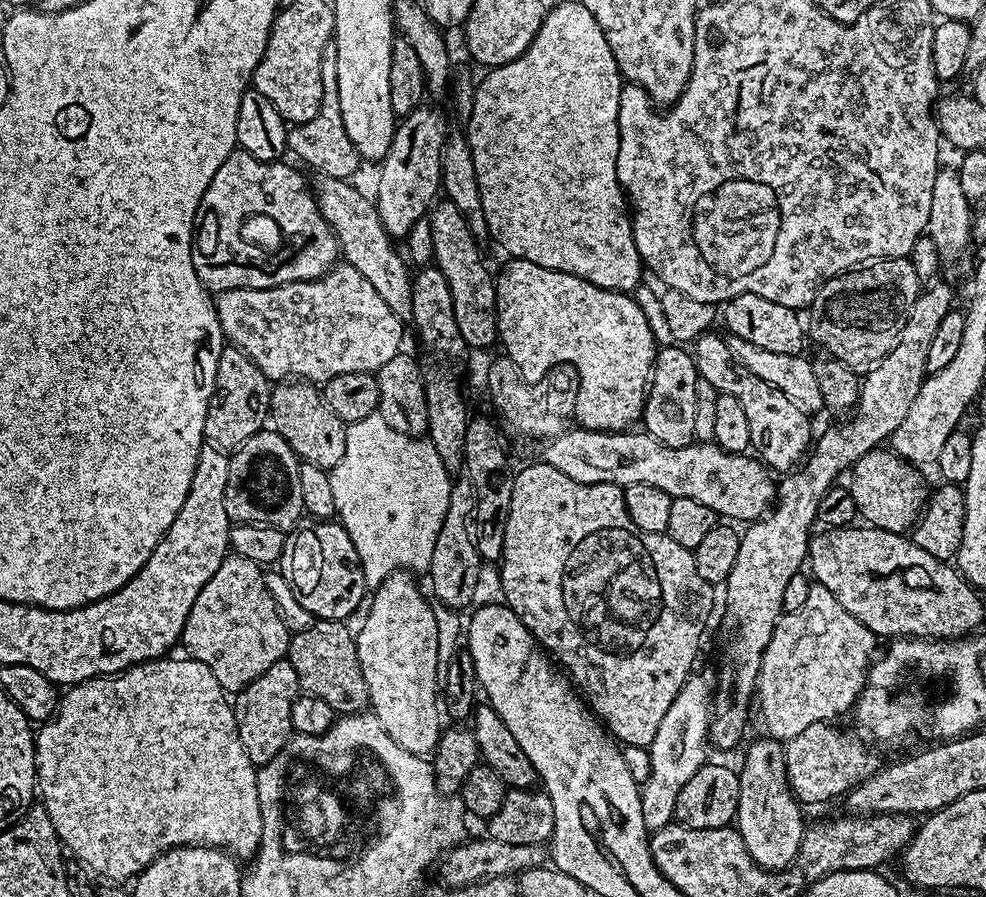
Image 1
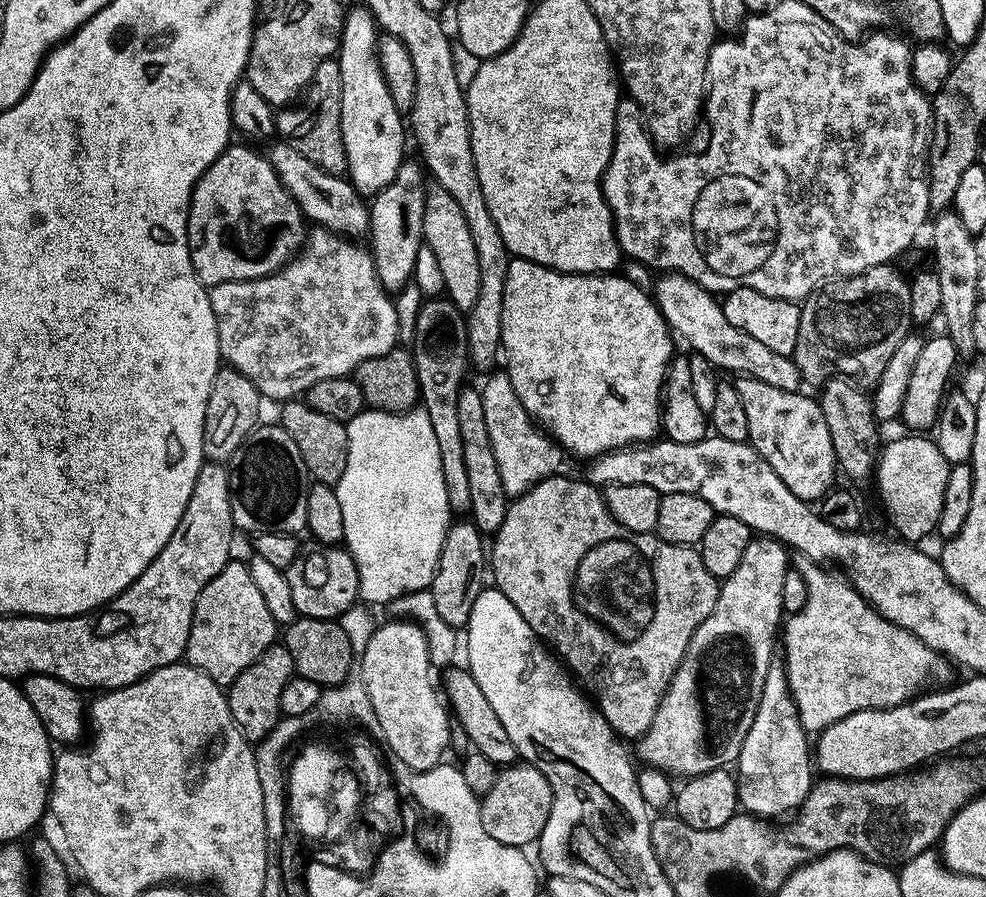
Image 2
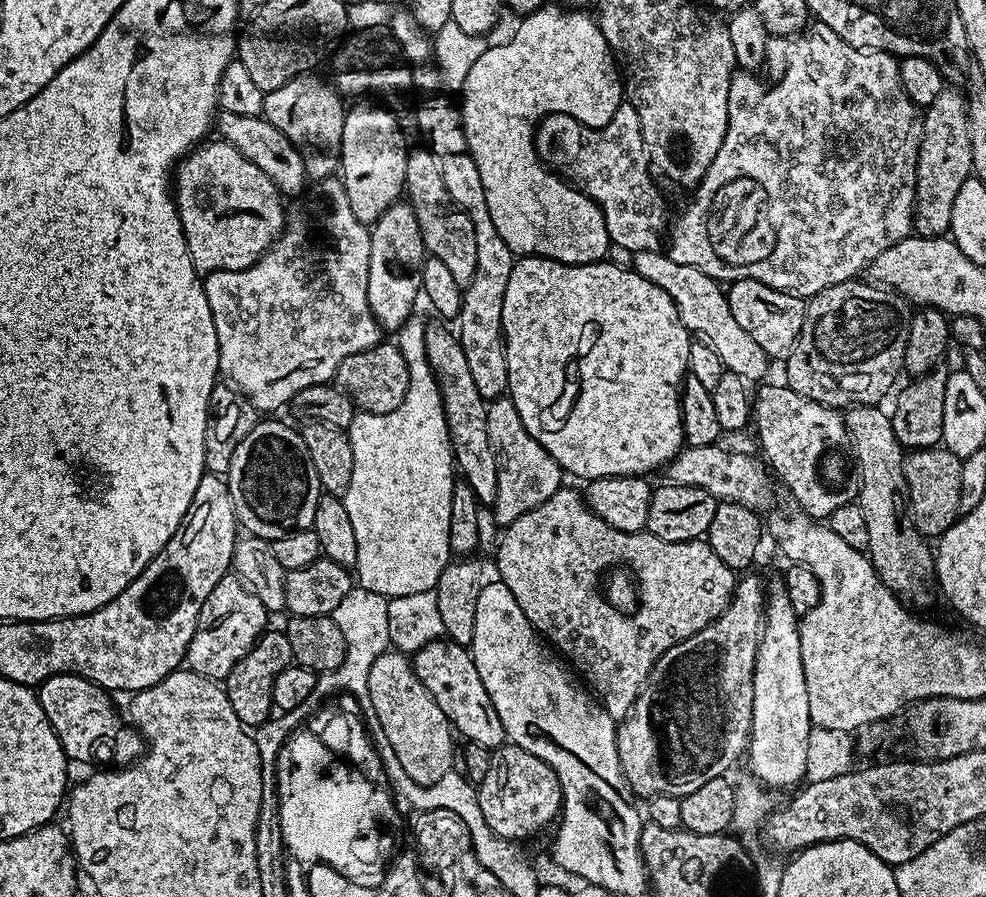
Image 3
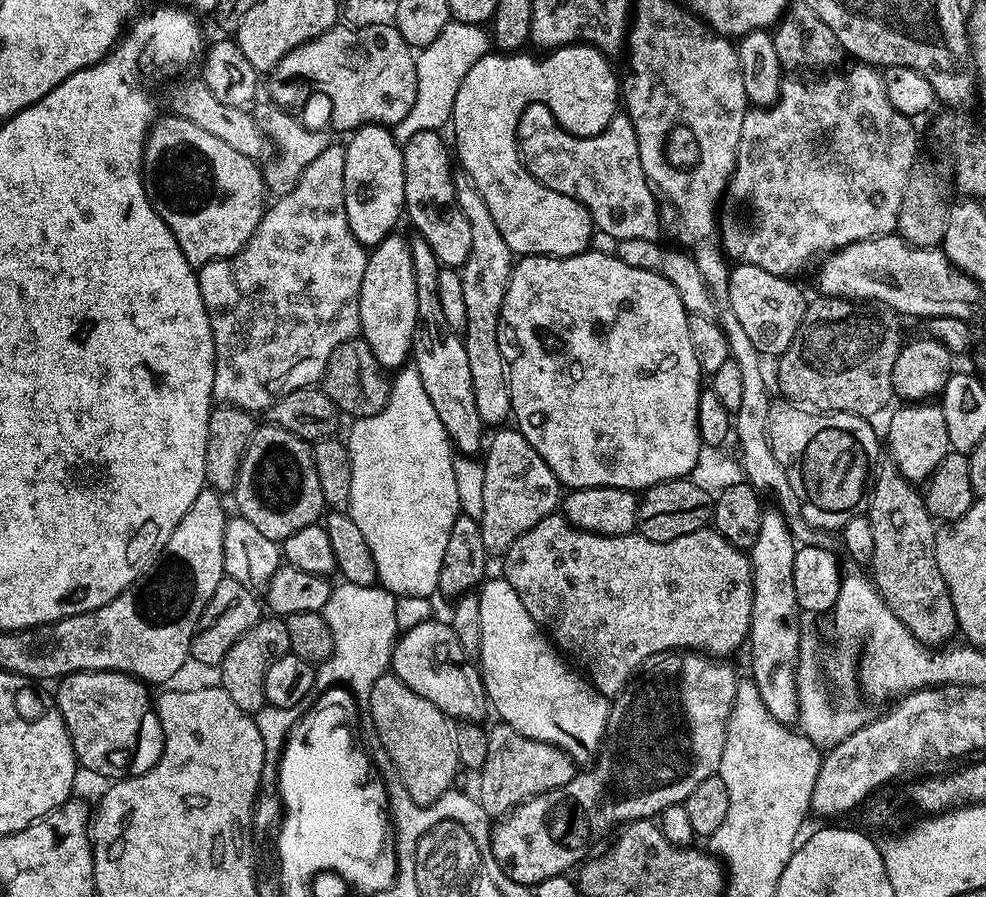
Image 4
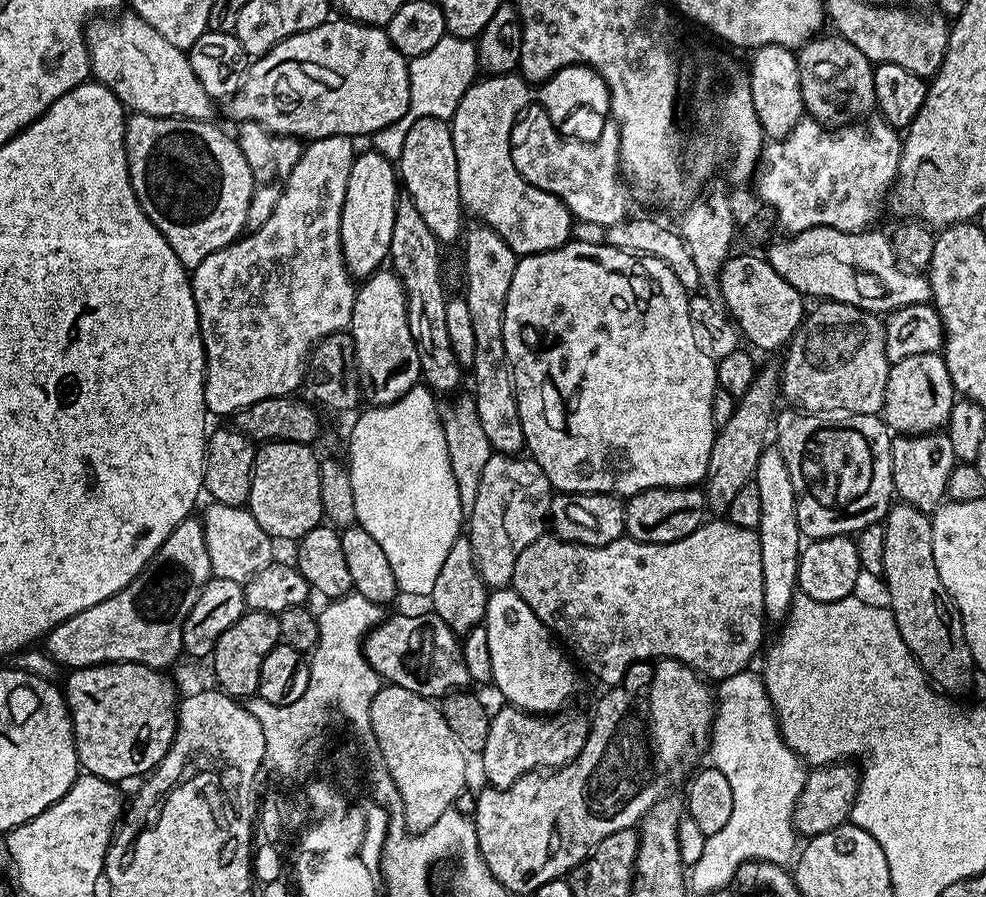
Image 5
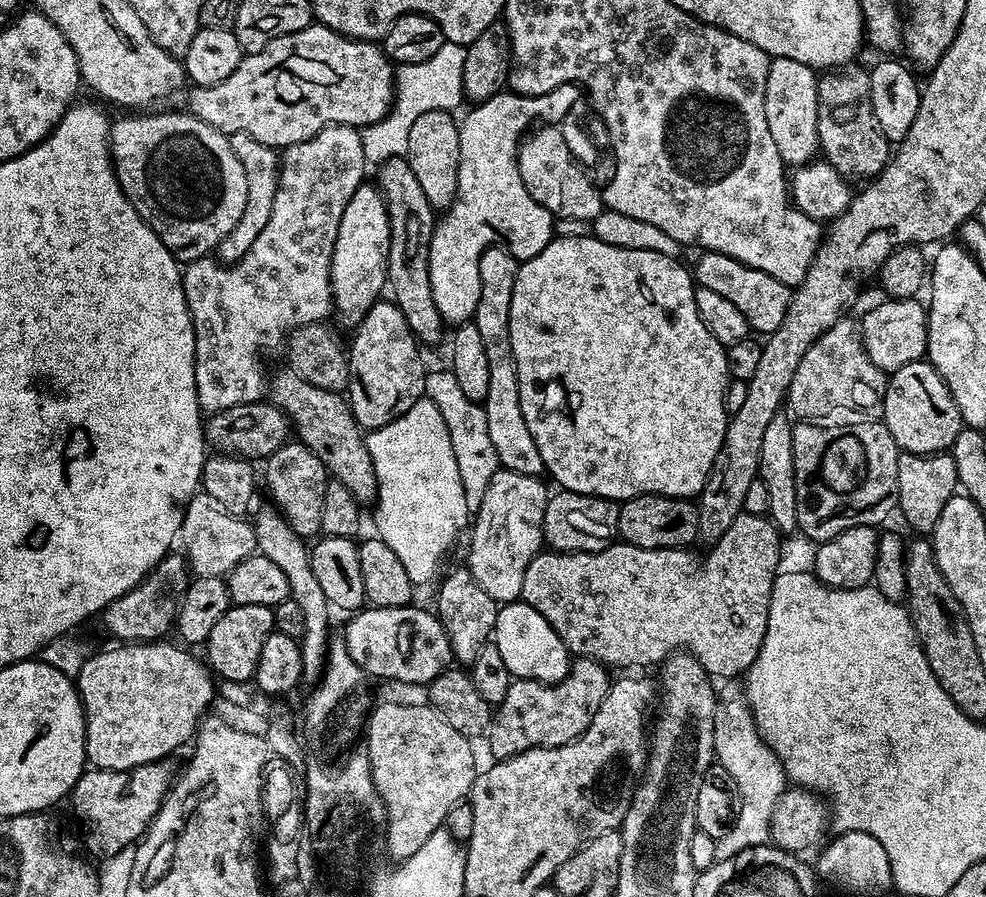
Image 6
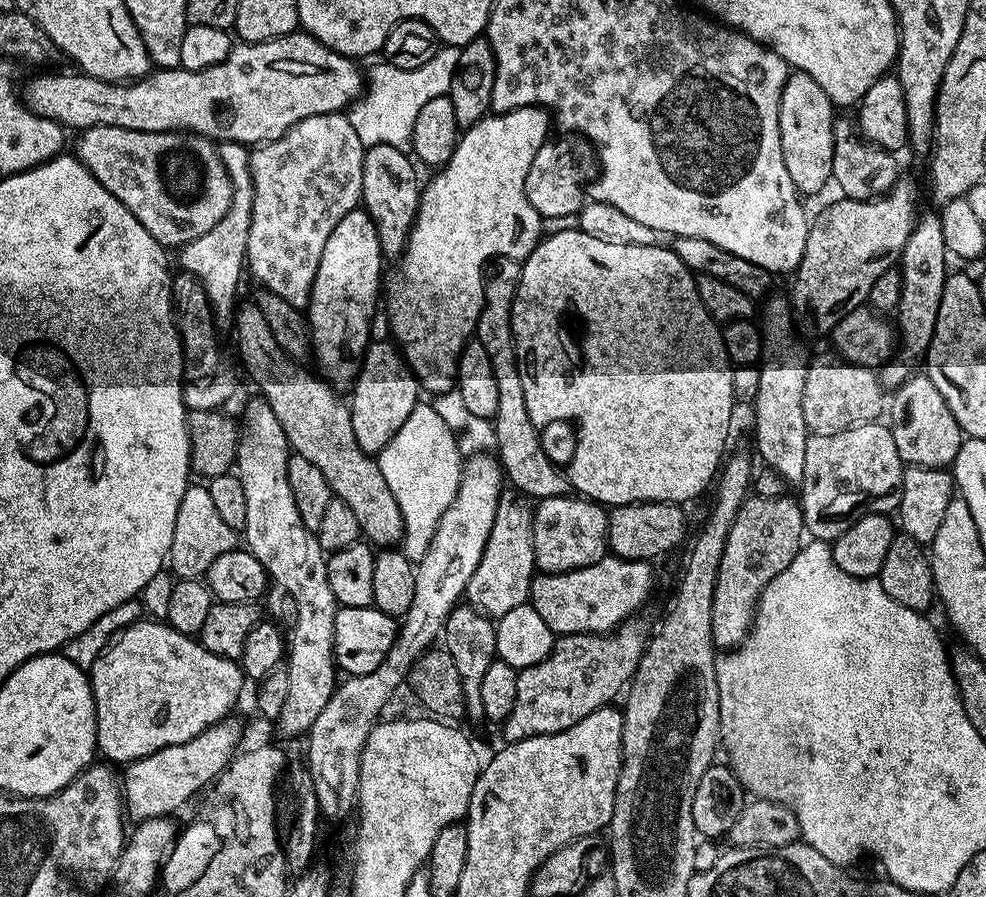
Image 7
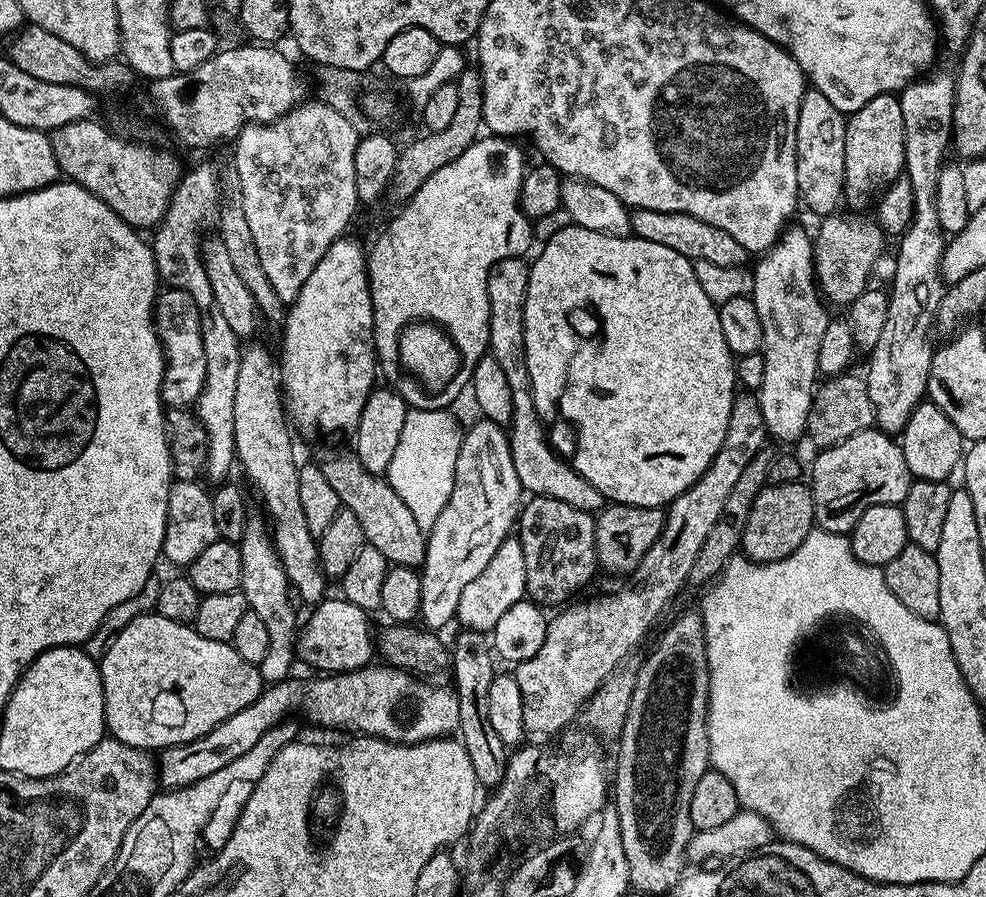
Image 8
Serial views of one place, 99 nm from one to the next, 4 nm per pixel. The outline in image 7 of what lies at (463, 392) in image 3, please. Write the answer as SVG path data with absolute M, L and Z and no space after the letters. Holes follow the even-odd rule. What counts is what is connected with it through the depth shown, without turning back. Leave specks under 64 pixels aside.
M370 145L365 147L362 158L362 207L370 214L374 230L378 230L380 254L385 261L399 261L412 223L416 221L416 211L420 205L422 180L416 177L417 165L407 151L390 145Z

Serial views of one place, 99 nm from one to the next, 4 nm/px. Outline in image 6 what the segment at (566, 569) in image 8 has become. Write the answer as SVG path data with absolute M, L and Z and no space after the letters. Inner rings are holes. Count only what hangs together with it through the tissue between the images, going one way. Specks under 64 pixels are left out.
M563 490L549 495L544 511L544 544L557 552L601 552L618 536L617 501Z

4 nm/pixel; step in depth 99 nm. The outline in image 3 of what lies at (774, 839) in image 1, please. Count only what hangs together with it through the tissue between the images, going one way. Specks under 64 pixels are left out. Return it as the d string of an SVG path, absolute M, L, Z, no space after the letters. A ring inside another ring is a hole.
M783 579L768 580L764 597L764 630L760 633L760 645L754 664L754 706L752 707L752 734L746 748L746 760L752 766L751 775L769 789L792 788L805 779L807 739L812 730L810 698L806 694L806 674L802 670L802 642L800 641L800 617L790 606L790 594L786 594Z

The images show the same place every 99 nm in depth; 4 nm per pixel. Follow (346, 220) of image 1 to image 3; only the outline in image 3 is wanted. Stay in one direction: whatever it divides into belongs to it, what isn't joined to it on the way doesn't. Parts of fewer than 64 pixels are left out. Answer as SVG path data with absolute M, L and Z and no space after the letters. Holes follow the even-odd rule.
M221 111L218 116L218 136L221 140L227 140L230 146L234 146L234 150L238 150L242 158L250 158L250 162L254 162L254 166L258 166L258 170L262 170L262 174L266 174L270 182L274 182L281 196L299 197L304 183L309 183L308 170L304 166L304 153L290 142L290 138L286 138L286 134L282 134L282 130L278 130L278 126L265 120L263 115L251 116Z

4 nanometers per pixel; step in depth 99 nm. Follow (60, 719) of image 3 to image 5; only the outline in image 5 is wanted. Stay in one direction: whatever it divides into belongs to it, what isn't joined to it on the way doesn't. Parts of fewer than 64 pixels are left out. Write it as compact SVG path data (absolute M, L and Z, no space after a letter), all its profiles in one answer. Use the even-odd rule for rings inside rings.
M95 664L89 668L78 668L67 673L68 688L66 687L66 699L68 702L68 712L72 715L72 733L76 739L76 759L79 767L87 775L97 776L103 780L121 782L120 780L132 780L135 776L143 777L151 773L153 768L157 768L163 762L164 756L170 750L172 739L176 736L176 713L178 711L178 691L175 683L168 680L163 671L159 668L148 668L144 664Z

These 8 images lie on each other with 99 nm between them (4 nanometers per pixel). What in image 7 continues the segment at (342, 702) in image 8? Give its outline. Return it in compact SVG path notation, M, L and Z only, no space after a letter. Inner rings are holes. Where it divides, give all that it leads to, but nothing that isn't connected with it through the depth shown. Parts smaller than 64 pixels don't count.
M225 718L202 730L190 742L166 746L154 754L134 760L122 772L124 807L133 821L171 817L191 796L196 796L208 783L219 781L221 774L232 763L240 748L241 723Z

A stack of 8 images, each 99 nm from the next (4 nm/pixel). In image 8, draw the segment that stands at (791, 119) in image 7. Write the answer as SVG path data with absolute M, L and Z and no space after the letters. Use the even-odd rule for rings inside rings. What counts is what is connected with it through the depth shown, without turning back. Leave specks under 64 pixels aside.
M815 90L805 91L800 103L800 113L796 123L796 165L798 166L798 190L800 200L812 212L817 212L817 217L831 216L842 204L844 195L844 159L846 158L846 116L837 110L826 98L826 94Z

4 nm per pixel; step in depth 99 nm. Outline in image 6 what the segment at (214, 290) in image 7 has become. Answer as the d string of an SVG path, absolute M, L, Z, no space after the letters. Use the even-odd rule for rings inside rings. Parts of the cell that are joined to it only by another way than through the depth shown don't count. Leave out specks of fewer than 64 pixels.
M233 132L228 136L234 154L238 154L238 162L242 162L242 170L246 170L246 210L242 210L242 218L222 238L218 247L218 256L223 263L230 265L242 258L250 246L254 246L254 238L262 234L266 222L270 222L270 210L274 210L274 194L280 181L280 156L277 149L258 142L258 138L250 138L250 134Z

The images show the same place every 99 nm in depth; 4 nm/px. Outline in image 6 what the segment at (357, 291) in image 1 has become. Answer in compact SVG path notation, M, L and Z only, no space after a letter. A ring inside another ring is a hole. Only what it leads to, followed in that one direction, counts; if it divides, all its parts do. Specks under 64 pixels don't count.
M332 124L329 128L324 128L318 134L314 134L312 138L306 138L306 142L298 142L294 146L283 149L280 156L280 181L274 194L274 210L270 210L270 222L266 222L262 234L258 234L258 238L254 238L254 246L250 246L250 250L246 250L246 254L242 254L242 258L235 264L227 265L211 255L206 255L198 260L189 260L183 265L184 293L194 326L194 358L196 359L194 382L196 383L198 402L205 413L221 412L230 406L238 406L261 399L266 392L266 376L264 380L264 364L260 361L260 355L270 351L271 348L278 347L279 344L281 347L298 326L319 324L327 321L329 319L327 316L333 315L330 262L334 254L334 238L338 238L338 222L342 222L342 214L346 211L346 202L350 202L350 198L354 198L354 190L358 190L358 186L365 183L366 180L366 176L364 176L366 161L363 156L360 135L361 133L353 125Z

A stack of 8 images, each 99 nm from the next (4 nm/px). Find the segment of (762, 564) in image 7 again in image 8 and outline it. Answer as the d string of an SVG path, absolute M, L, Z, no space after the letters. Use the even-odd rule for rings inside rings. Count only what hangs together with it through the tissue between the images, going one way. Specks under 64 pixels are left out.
M795 480L785 484L768 484L754 498L746 518L742 552L757 564L781 560L798 548L814 530L814 498L807 483Z

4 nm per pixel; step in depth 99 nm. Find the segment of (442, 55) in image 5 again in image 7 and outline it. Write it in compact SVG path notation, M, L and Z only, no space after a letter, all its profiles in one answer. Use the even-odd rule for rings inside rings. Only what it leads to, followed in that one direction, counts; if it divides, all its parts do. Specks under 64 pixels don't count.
M457 45L442 46L434 58L416 70L401 70L385 60L379 62L370 74L367 73L361 97L354 100L346 112L359 141L365 147L390 145L407 151L411 147L414 123L419 111L431 99L447 95L460 53Z

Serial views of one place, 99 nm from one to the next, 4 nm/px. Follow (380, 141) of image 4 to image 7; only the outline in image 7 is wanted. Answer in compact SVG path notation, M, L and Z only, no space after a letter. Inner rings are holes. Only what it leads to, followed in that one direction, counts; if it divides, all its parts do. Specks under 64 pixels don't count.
M357 206L334 226L330 238L326 238L326 247L322 250L322 262L318 262L318 274L314 278L312 293L308 299L306 319L308 330L312 334L311 355L316 356L315 367L322 373L323 379L333 385L351 385L360 372L360 362L364 358L372 332L372 315L376 312L376 299L381 299L380 271L386 267L386 261L380 254L378 230L374 230L374 222L363 207Z

